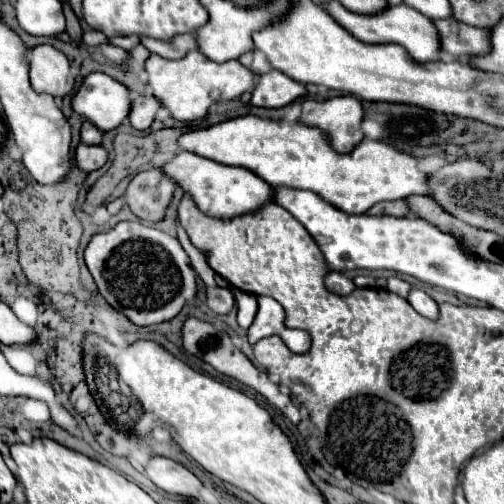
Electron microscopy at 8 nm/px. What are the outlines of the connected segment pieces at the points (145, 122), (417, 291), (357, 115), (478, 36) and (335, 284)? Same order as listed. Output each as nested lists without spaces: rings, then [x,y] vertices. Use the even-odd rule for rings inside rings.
[[[146,94],[146,96],[134,96],[132,102],[132,112],[128,122],[136,128],[136,130],[146,130],[152,126],[156,112],[162,108],[162,104],[158,104],[158,100],[154,100],[154,96]]]
[[[412,288],[408,294],[408,302],[426,318],[438,320],[438,304],[422,290],[422,288]]]
[[[336,96],[328,100],[304,100],[300,122],[322,128],[338,152],[352,152],[364,138],[360,130],[362,118],[364,106],[356,96]]]
[[[454,18],[432,20],[440,36],[440,48],[452,56],[476,56],[490,50],[490,34],[484,28],[474,28]]]
[[[330,272],[326,276],[326,286],[328,286],[328,290],[332,290],[332,292],[336,292],[340,296],[346,296],[356,288],[354,282],[348,276],[344,276],[342,272]]]

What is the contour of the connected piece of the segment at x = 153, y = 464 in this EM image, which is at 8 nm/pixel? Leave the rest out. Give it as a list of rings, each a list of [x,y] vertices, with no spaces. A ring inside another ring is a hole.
[[[154,456],[148,460],[144,474],[164,492],[168,494],[180,494],[180,496],[198,496],[202,482],[186,470],[182,464],[164,458]]]

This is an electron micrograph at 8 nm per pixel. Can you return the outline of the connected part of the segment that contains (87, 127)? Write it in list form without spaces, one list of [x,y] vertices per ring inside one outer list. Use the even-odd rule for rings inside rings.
[[[84,120],[82,130],[80,130],[80,136],[82,136],[82,142],[84,144],[100,144],[104,132],[100,128],[96,128],[94,124],[90,124],[90,120]]]

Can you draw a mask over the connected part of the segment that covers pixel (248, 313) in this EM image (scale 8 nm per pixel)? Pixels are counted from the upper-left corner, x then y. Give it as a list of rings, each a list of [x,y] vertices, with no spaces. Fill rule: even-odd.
[[[232,288],[234,292],[234,300],[236,300],[236,308],[238,308],[238,324],[248,330],[250,324],[254,322],[254,316],[256,316],[256,310],[258,310],[258,302],[256,302],[256,296],[254,294],[248,294],[248,292],[242,292],[238,288]]]

